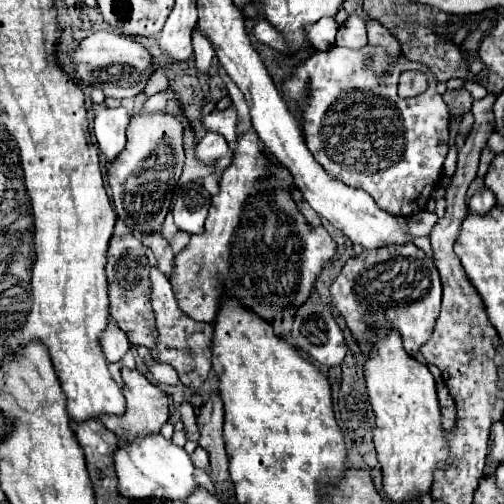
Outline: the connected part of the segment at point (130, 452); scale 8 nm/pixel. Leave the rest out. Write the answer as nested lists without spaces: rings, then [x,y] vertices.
[[[151,434],[139,438],[137,442],[121,442],[115,450],[115,470],[119,478],[119,490],[127,498],[167,498],[167,500],[185,500],[193,490],[201,488],[195,482],[195,466],[191,464],[191,456],[167,442],[161,434]]]

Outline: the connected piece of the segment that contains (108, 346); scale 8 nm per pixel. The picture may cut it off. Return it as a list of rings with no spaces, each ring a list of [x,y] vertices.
[[[109,320],[109,326],[107,326],[105,334],[101,336],[101,346],[103,346],[107,362],[117,364],[117,362],[121,362],[121,358],[125,356],[125,352],[129,350],[131,344],[129,344],[125,332],[113,320]]]

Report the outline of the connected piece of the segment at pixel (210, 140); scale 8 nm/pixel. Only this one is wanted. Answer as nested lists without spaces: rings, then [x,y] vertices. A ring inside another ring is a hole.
[[[207,132],[195,146],[195,158],[205,164],[211,164],[211,162],[223,158],[225,154],[227,154],[227,142],[221,134]]]

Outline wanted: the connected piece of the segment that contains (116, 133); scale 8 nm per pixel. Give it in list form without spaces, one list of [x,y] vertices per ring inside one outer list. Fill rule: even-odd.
[[[101,108],[95,114],[93,132],[107,162],[113,162],[125,150],[127,122],[129,114],[125,108]]]

